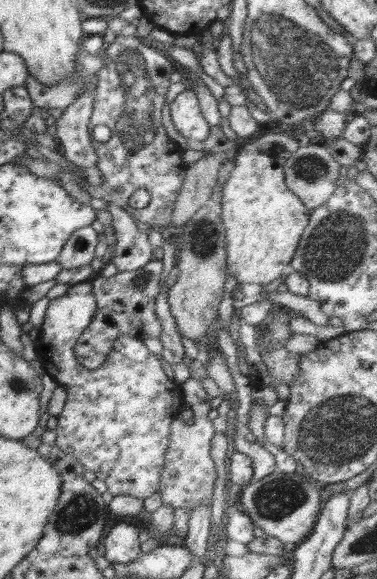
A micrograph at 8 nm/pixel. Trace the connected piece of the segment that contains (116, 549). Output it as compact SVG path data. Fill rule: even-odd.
M127 523L115 524L105 537L105 558L111 563L130 563L142 553L139 530Z

